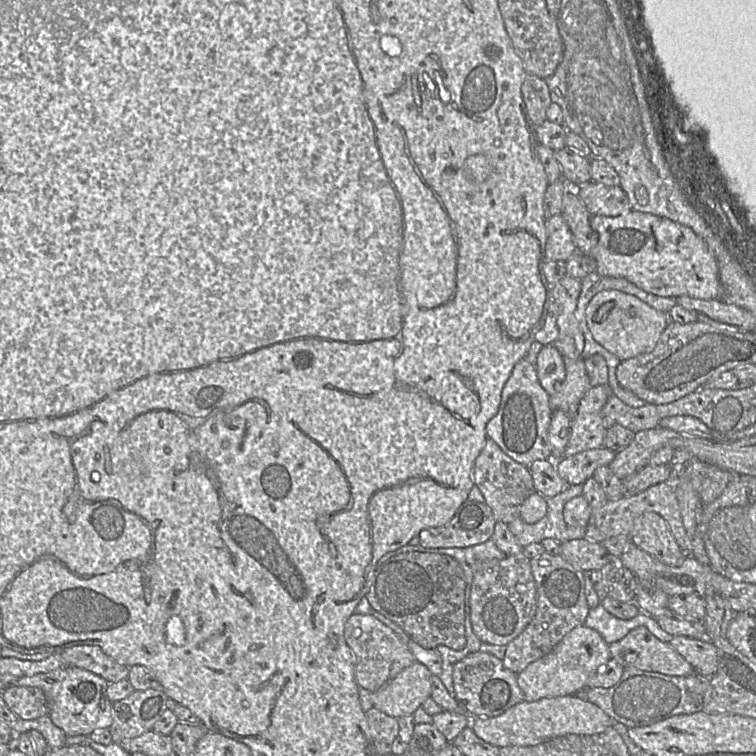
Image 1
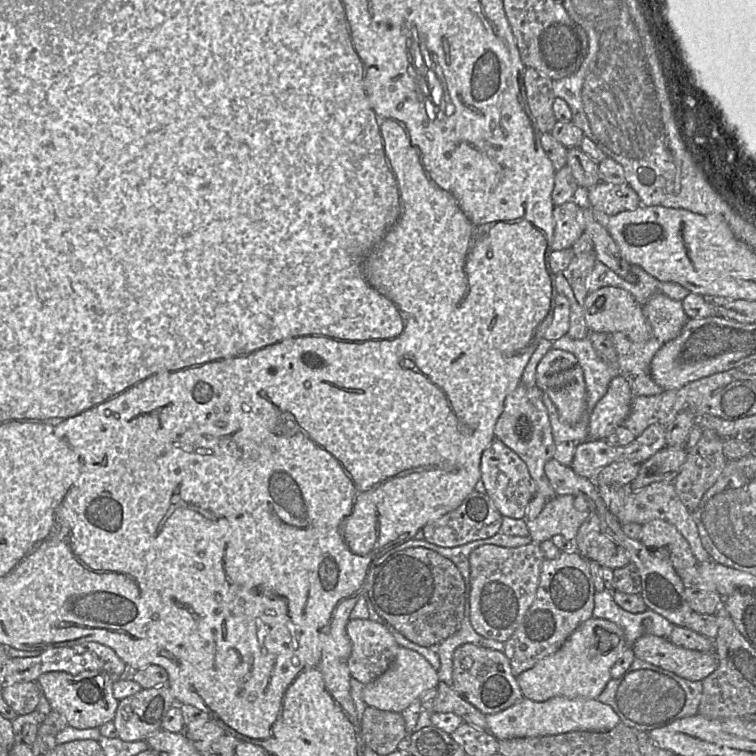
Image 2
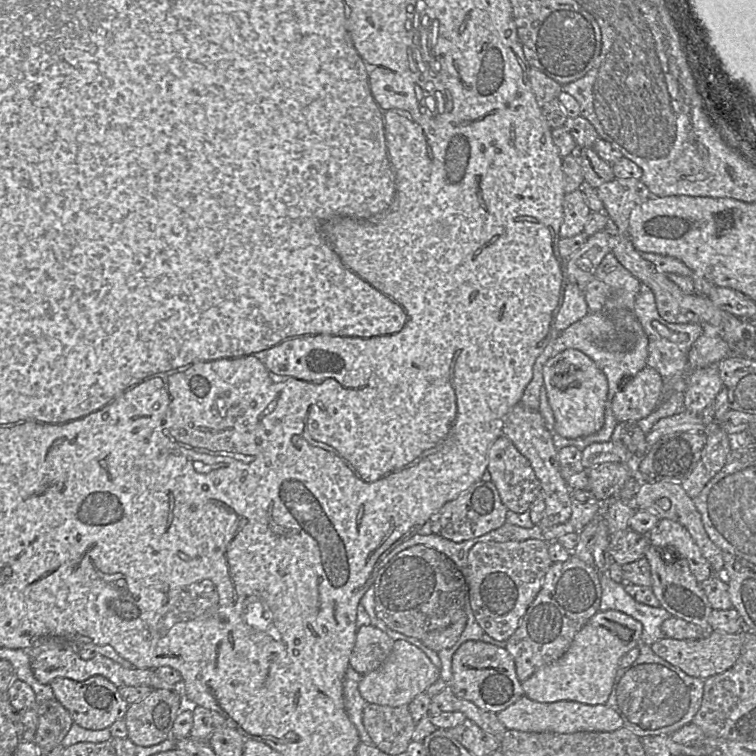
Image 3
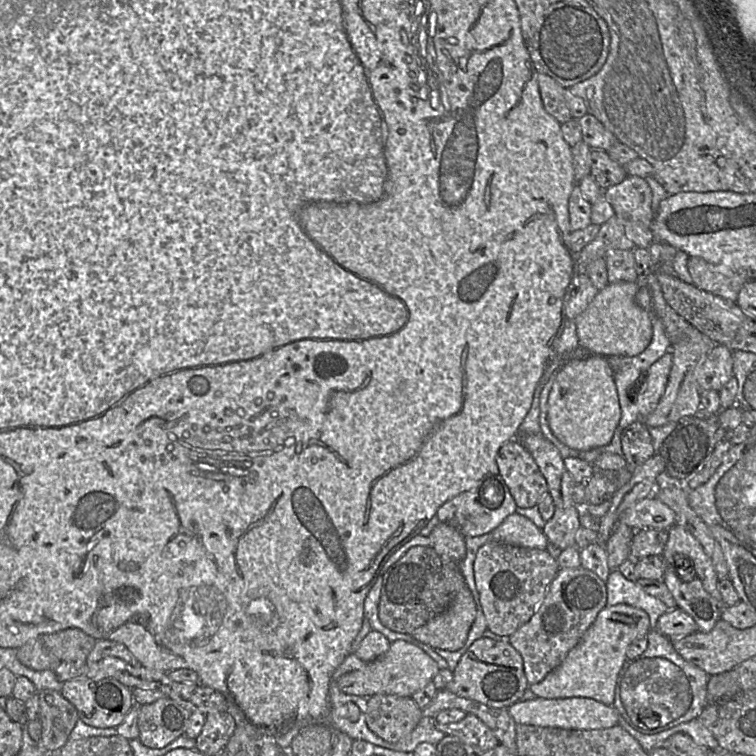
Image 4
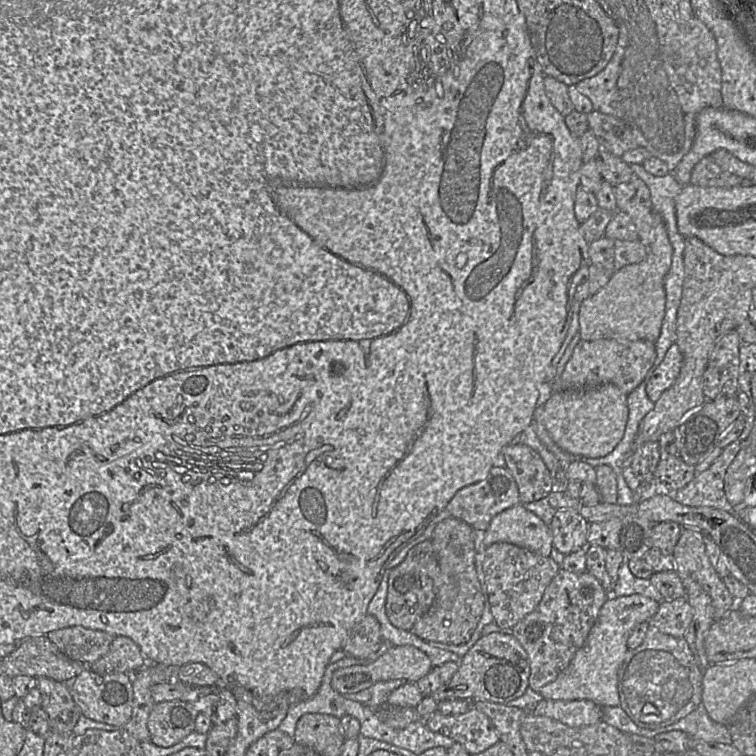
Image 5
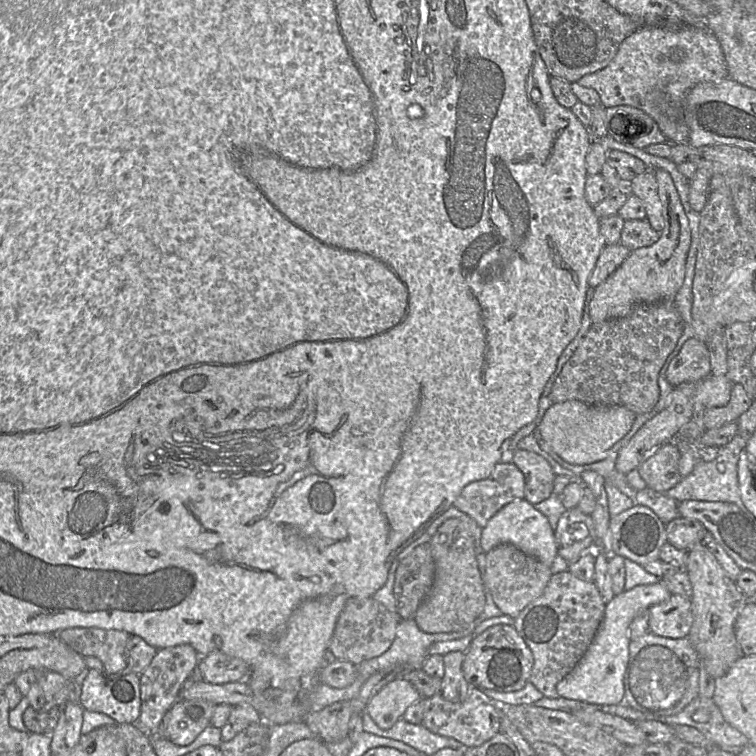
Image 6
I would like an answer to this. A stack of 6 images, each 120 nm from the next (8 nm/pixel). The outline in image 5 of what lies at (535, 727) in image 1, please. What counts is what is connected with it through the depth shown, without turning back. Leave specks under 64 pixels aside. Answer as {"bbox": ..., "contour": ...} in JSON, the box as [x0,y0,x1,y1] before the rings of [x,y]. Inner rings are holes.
{"bbox":[525,699,602,727],"contour":[[[542,699],[525,712],[545,716],[569,727],[585,727],[602,721],[602,707],[591,700],[546,700]]]}

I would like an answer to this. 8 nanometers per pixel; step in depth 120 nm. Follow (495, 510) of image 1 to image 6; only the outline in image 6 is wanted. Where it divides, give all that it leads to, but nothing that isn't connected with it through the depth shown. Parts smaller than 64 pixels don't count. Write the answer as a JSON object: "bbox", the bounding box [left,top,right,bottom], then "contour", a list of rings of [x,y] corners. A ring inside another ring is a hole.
{"bbox":[512,448,555,505],"contour":[[[517,448],[513,453],[512,462],[524,476],[524,499],[534,505],[550,497],[553,493],[555,474],[542,456]]]}

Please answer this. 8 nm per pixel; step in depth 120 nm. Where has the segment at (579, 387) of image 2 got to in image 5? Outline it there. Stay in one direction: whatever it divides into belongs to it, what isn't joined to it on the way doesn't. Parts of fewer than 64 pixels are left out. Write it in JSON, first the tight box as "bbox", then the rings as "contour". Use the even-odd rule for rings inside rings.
{"bbox":[543,384,627,458],"contour":[[[613,384],[554,392],[545,403],[543,419],[552,440],[565,452],[587,458],[600,458],[623,438],[627,420],[627,395]]]}

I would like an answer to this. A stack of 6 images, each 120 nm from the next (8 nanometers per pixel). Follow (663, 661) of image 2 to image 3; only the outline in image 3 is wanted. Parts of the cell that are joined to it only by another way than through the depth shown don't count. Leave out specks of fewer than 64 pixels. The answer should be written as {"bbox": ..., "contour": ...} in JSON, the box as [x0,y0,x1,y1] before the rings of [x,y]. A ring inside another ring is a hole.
{"bbox":[651,631,743,680],"contour":[[[710,631],[699,639],[677,640],[664,637],[653,643],[651,649],[656,655],[689,676],[705,680],[723,673],[733,666],[741,654],[743,642],[743,632],[727,634],[720,631]]]}

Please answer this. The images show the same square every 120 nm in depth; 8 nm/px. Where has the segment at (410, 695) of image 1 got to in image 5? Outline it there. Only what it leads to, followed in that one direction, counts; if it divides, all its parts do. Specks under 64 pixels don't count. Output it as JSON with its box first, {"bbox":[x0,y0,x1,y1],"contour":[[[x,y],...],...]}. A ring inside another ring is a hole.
{"bbox":[331,645,432,694],"contour":[[[412,645],[392,646],[374,660],[335,670],[332,675],[331,686],[340,694],[349,694],[369,688],[376,682],[381,681],[405,680],[406,682],[416,683],[432,668],[430,658],[418,648]]]}

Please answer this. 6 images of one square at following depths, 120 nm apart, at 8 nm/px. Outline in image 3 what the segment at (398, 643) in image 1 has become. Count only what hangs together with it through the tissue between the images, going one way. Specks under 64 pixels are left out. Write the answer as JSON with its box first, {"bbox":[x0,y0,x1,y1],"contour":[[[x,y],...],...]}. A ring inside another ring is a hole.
{"bbox":[349,624,393,675],"contour":[[[371,624],[358,627],[349,666],[361,675],[377,669],[389,656],[393,643],[384,631]]]}

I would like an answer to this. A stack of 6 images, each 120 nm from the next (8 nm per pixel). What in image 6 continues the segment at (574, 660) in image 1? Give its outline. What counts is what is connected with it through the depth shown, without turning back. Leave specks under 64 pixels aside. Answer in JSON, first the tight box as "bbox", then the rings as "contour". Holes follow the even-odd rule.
{"bbox":[556,581,670,705],"contour":[[[661,581],[650,585],[638,585],[615,595],[605,605],[603,619],[596,634],[581,659],[556,686],[561,698],[591,705],[615,705],[624,703],[624,674],[629,659],[628,628],[635,616],[669,598],[670,592]]]}

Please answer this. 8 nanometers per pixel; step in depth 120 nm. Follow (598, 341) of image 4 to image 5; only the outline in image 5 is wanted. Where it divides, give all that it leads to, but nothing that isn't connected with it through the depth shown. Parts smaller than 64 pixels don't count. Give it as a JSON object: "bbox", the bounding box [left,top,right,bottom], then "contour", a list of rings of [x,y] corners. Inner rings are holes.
{"bbox":[578,212,673,343],"contour":[[[654,212],[653,242],[647,246],[645,260],[615,271],[609,281],[599,291],[580,303],[578,311],[580,338],[584,341],[620,338],[629,341],[643,340],[655,343],[660,335],[665,315],[666,293],[664,281],[671,267],[672,256],[673,247],[669,241],[665,224]]]}

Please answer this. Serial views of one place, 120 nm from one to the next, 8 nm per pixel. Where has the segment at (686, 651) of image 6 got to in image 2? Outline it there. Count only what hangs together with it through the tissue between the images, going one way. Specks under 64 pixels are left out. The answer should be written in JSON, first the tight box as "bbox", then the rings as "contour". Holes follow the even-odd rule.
{"bbox":[597,658,703,732],"contour":[[[635,658],[619,678],[611,679],[597,700],[607,704],[619,716],[621,723],[638,732],[649,732],[675,720],[698,714],[703,692],[702,681],[690,681],[673,672]]]}

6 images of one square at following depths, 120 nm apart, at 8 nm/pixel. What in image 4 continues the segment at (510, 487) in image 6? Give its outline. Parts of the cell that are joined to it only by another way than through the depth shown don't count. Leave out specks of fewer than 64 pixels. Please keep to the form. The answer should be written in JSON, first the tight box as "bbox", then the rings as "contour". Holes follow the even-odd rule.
{"bbox":[436,473,517,537],"contour":[[[488,473],[473,488],[441,505],[436,516],[441,523],[459,530],[464,537],[475,537],[491,533],[506,517],[513,514],[517,507],[502,477]]]}

